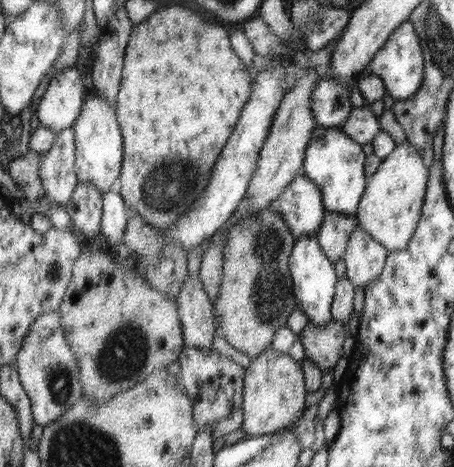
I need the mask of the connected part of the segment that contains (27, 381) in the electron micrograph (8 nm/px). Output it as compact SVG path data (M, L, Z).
M60 309L41 315L30 328L28 338L17 355L14 366L19 371L21 383L33 402L35 423L45 428L61 419L84 396L84 382L80 377L80 364L68 342Z

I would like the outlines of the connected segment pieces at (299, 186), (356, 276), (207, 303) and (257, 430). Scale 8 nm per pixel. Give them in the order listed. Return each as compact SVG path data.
M304 172L273 202L271 208L284 216L297 239L303 235L316 236L327 215L321 189Z
M364 228L353 232L344 256L346 276L365 290L365 285L379 278L385 270L390 250L379 244Z
M200 275L187 277L178 296L181 324L184 328L186 346L211 348L218 333L215 319L215 305L206 294Z
M269 346L263 354L251 360L244 376L243 432L247 436L256 437L281 433L295 425L295 421L299 421L308 409L307 393L308 385L302 361Z

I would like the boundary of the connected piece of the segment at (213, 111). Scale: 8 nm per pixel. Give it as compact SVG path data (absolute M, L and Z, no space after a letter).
M171 6L161 10L161 12L155 12L149 17L149 20L144 20L141 24L137 24L133 29L126 49L124 82L121 85L120 94L116 98L118 100L116 104L117 116L124 133L124 163L120 174L121 194L127 206L134 208L144 218L145 222L152 224L155 228L167 229L176 225L178 220L187 211L191 210L192 204L199 200L200 196L204 194L204 190L209 186L217 159L220 158L220 154L224 151L230 136L236 131L237 123L241 118L245 105L251 100L252 85L249 69L233 50L227 28L223 28L223 26L219 26L215 22L207 22L205 17L199 16L197 12L183 6Z

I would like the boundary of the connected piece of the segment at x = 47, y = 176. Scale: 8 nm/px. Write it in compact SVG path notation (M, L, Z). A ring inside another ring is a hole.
M72 128L61 131L53 148L44 153L39 167L39 178L47 189L53 205L65 205L79 184L76 167L76 136Z

